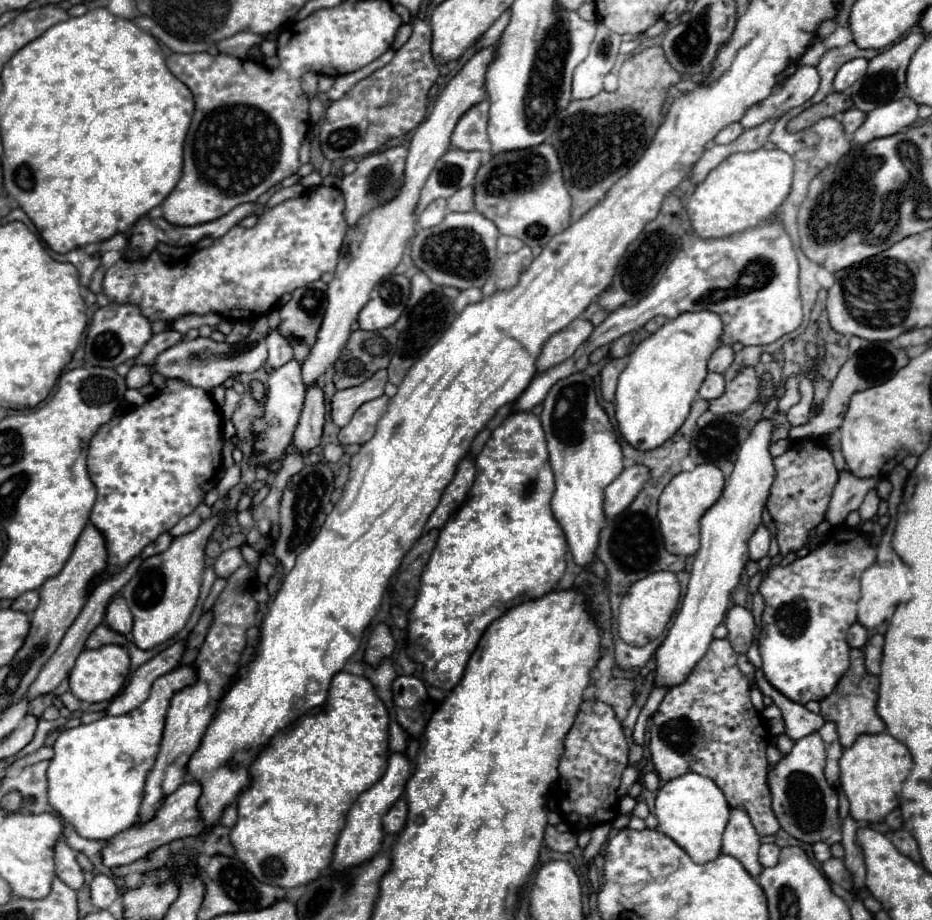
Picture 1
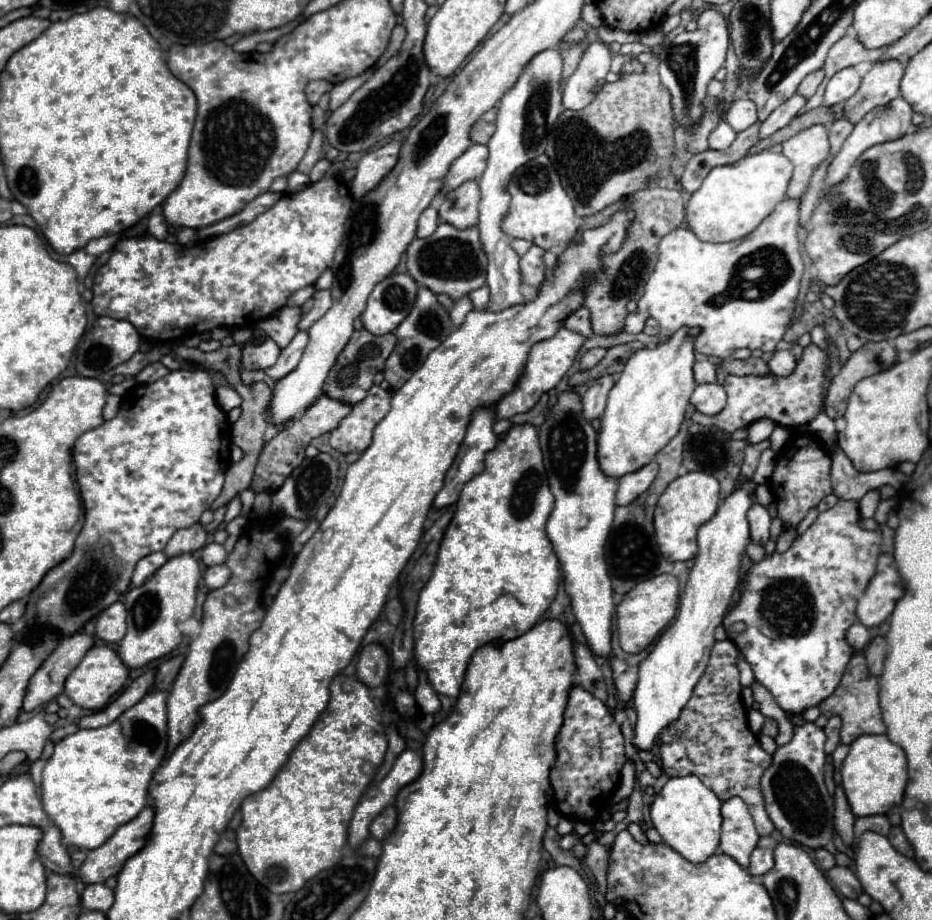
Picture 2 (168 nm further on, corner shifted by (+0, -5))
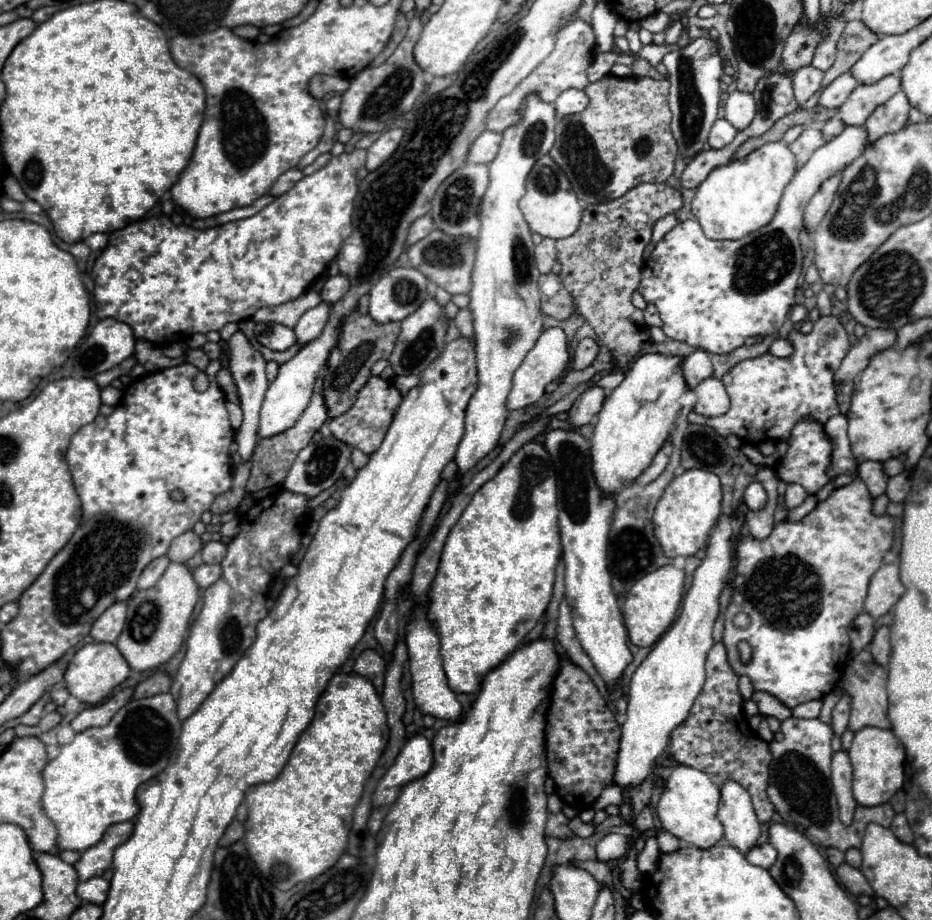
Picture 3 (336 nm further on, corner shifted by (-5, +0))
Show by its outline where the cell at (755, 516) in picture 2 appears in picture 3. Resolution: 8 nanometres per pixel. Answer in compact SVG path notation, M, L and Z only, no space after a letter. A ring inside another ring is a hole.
M752 482L744 492L744 502L746 502L748 510L752 510L752 512L762 510L766 506L766 500L768 500L768 496L760 482Z

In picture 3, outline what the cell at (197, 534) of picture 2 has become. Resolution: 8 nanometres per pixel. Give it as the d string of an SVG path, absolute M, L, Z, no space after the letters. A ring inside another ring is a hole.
M188 530L172 540L170 550L168 550L168 558L172 562L188 562L200 548L202 548L200 536L196 532Z

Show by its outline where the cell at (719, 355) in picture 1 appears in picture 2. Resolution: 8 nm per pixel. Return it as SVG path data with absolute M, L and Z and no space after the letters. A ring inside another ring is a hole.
M697 361L693 367L695 383L715 383L717 365L713 361Z

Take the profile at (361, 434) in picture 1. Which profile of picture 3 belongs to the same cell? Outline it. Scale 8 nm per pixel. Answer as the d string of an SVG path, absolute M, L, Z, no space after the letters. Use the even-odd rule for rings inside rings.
M372 376L368 380L368 384L360 390L354 406L344 412L338 418L330 420L330 430L334 434L334 438L346 442L348 446L354 446L366 454L372 454L384 440L384 432L388 430L388 424L392 422L392 412L398 408L402 400L402 394L396 390L396 386L392 382L386 382L382 378Z

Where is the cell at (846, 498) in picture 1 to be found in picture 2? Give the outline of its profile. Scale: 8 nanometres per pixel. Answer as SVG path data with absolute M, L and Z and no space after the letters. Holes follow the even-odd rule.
M835 443L831 449L831 485L833 493L839 499L861 499L867 491L883 485L893 485L895 489L901 489L907 483L907 475L899 469L881 469L875 473L859 473L849 457L839 449Z

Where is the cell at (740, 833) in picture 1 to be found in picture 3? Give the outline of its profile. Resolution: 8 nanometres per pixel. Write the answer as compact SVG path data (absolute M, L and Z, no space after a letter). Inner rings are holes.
M728 780L720 788L720 792L722 800L718 808L718 818L724 826L724 838L730 846L738 848L742 854L748 854L760 838L760 822L752 808L750 796L734 780Z

